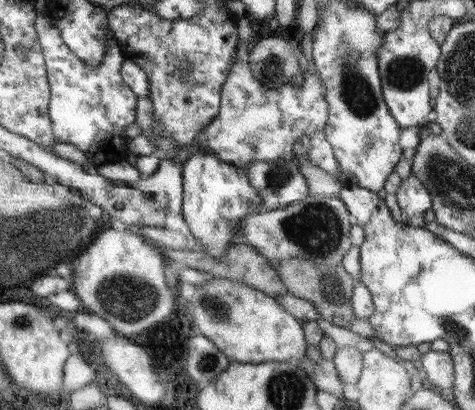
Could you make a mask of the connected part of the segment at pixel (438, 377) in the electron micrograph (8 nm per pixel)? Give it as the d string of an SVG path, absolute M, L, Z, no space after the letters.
M427 351L422 355L418 367L438 391L453 388L454 361L448 351Z

